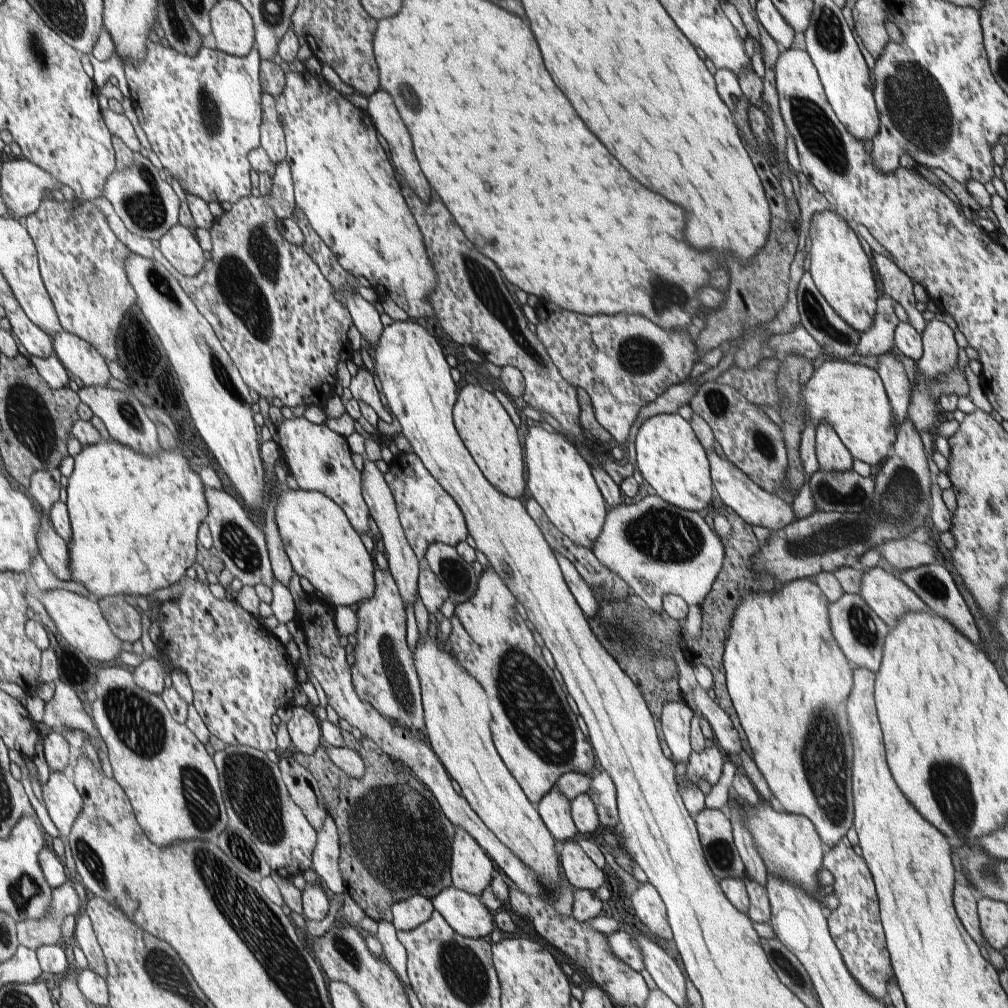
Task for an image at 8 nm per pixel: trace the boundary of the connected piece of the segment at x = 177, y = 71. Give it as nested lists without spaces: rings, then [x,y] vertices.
[[[158,41],[146,44],[146,58],[140,62],[121,60],[136,118],[144,130],[152,150],[162,163],[163,173],[185,185],[186,193],[194,194],[206,203],[214,201],[236,203],[250,196],[250,162],[248,152],[261,148],[261,128],[264,113],[261,96],[261,58],[256,46],[244,57],[231,56],[219,49],[201,47],[194,57],[164,48]]]

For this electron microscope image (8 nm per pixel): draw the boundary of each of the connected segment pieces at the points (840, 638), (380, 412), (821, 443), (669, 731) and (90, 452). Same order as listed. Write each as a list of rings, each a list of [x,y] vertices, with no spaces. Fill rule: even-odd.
[[[845,593],[842,594],[841,600],[829,602],[828,618],[830,618],[832,636],[834,636],[836,644],[840,646],[842,654],[846,656],[846,660],[852,666],[866,668],[872,673],[878,672],[884,640],[891,629],[871,611],[860,595]]]
[[[365,368],[360,370],[356,376],[352,377],[350,383],[350,392],[354,399],[372,406],[378,418],[390,424],[394,420],[393,416],[388,412],[388,408],[382,404],[382,396],[380,390],[376,388],[374,376]]]
[[[828,424],[817,426],[815,440],[816,460],[818,460],[820,471],[846,472],[853,468],[855,459]]]
[[[671,701],[666,704],[662,712],[662,731],[660,735],[664,738],[667,748],[672,757],[677,761],[687,763],[693,752],[690,740],[690,720],[696,715],[683,701]]]
[[[102,440],[98,444],[84,446],[82,450],[74,457],[74,472],[69,478],[69,484],[66,484],[68,496],[66,496],[66,506],[68,516],[71,522],[72,540],[67,544],[70,552],[70,574],[72,581],[82,584],[90,594],[94,594],[94,599],[104,598],[104,596],[148,596],[160,588],[168,588],[180,581],[184,577],[186,570],[194,564],[196,560],[196,532],[200,532],[200,527],[204,523],[206,516],[209,515],[209,500],[204,498],[202,492],[202,480],[190,470],[188,462],[184,456],[176,454],[176,450],[169,451],[160,448],[158,454],[150,456],[129,445],[120,444],[116,440]]]

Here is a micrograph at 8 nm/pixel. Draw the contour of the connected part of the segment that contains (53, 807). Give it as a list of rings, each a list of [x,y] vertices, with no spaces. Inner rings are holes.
[[[51,772],[48,782],[42,786],[42,793],[50,819],[60,831],[60,836],[67,838],[72,824],[84,808],[80,792],[63,772]]]

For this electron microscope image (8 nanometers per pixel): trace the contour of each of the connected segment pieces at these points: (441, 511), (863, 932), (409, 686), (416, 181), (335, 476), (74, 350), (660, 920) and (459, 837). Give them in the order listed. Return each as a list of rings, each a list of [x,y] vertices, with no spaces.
[[[400,452],[388,463],[388,469],[385,479],[388,481],[394,504],[396,504],[400,526],[418,560],[422,560],[434,544],[443,543],[456,547],[459,543],[466,541],[469,530],[465,522],[465,514],[415,453]]]
[[[842,841],[834,848],[824,850],[822,867],[834,876],[830,891],[840,901],[838,908],[826,916],[830,935],[848,972],[864,988],[864,992],[868,992],[876,1000],[883,1000],[888,995],[888,984],[896,981],[896,978],[886,948],[878,898],[870,870],[862,856],[858,856],[852,846]]]
[[[379,568],[377,594],[355,607],[358,629],[355,633],[353,680],[356,692],[369,702],[382,716],[396,720],[404,728],[425,731],[424,702],[421,700],[421,684],[414,670],[412,652],[406,646],[406,606],[390,570]]]
[[[380,87],[377,92],[374,92],[374,95],[371,95],[367,99],[368,107],[366,111],[370,114],[370,117],[373,118],[378,133],[381,134],[388,143],[388,150],[390,150],[392,154],[394,168],[398,170],[398,176],[402,176],[403,182],[408,184],[422,201],[430,202],[432,190],[430,190],[428,178],[425,174],[422,174],[422,170],[420,170],[420,166],[418,166],[418,160],[416,160],[414,150],[412,150],[410,134],[408,134],[408,130],[406,130],[400,114],[398,114],[397,106],[394,106],[393,97]]]
[[[292,418],[284,420],[277,427],[278,444],[281,454],[291,475],[299,489],[319,491],[332,498],[337,504],[342,504],[346,512],[350,512],[350,520],[354,520],[354,527],[358,532],[371,536],[368,520],[368,502],[364,498],[364,475],[356,469],[350,458],[349,442],[345,437],[333,432],[325,423],[316,425],[306,418]]]
[[[64,330],[52,336],[51,341],[67,372],[86,386],[107,386],[111,376],[107,361],[88,342]]]
[[[644,882],[639,887],[632,888],[629,898],[636,916],[654,936],[664,940],[673,939],[673,930],[669,924],[664,898],[652,884]]]
[[[454,826],[452,880],[453,887],[480,897],[493,880],[494,864],[464,828]]]

